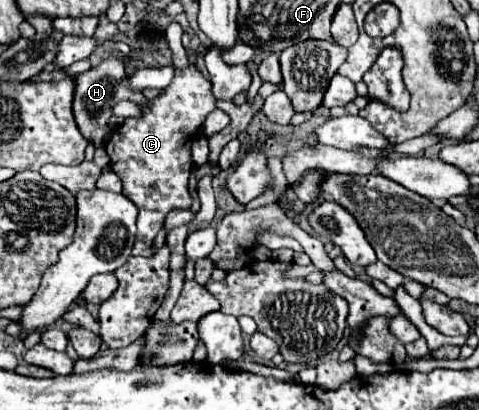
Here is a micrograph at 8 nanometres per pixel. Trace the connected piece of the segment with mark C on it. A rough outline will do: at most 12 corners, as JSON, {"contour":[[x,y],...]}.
{"contour":[[196,65],[106,143],[140,209],[132,255],[154,255],[190,209],[190,143],[216,109]]}

